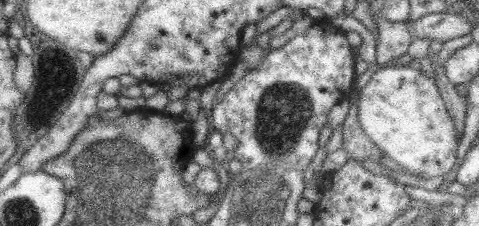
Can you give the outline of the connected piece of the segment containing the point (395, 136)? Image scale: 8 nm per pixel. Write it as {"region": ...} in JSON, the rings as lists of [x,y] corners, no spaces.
{"region":[[[409,66],[379,67],[357,100],[358,119],[367,138],[397,163],[399,171],[424,179],[446,176],[456,164],[458,131],[436,82]]]}

